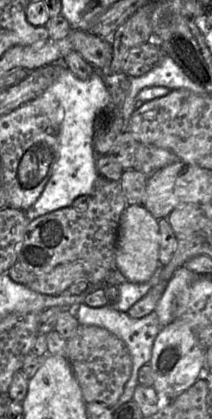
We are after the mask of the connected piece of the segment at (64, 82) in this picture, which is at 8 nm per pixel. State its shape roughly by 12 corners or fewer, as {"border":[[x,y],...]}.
{"border":[[66,66],[34,104],[60,125],[59,158],[30,220],[90,195],[95,119],[112,99],[100,71]]}

